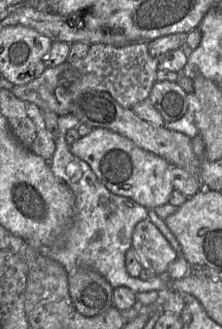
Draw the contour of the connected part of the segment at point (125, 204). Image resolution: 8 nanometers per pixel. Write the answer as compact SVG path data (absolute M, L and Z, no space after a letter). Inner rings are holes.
M71 113L58 117L59 134L55 137L55 152L49 165L53 174L62 179L73 192L76 206L68 228L53 246L41 248L42 255L58 262L67 273L75 268L91 268L101 274L114 289L125 286L134 293L168 290L169 279L165 275L142 281L139 277L134 278L128 274L125 255L132 248L135 226L148 219L149 210L130 198L110 192L98 180L90 166L71 153L70 145L66 142L66 133L81 124L83 123Z

